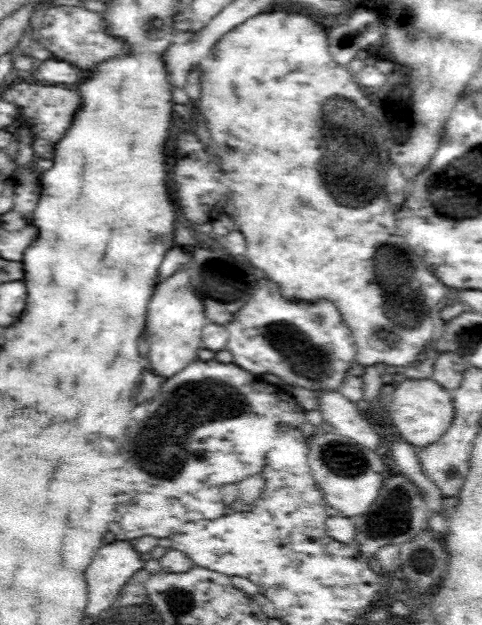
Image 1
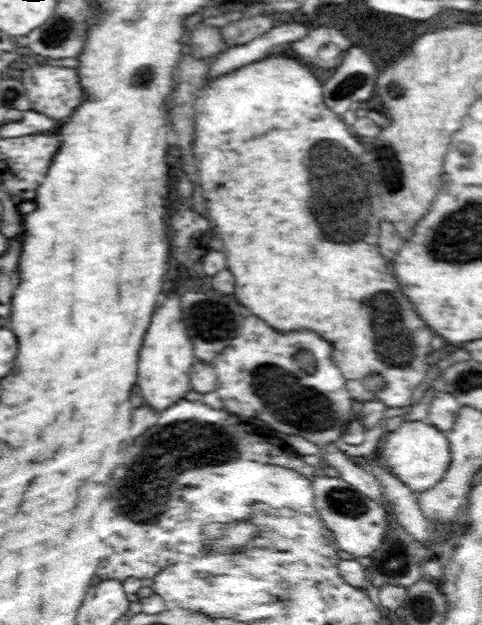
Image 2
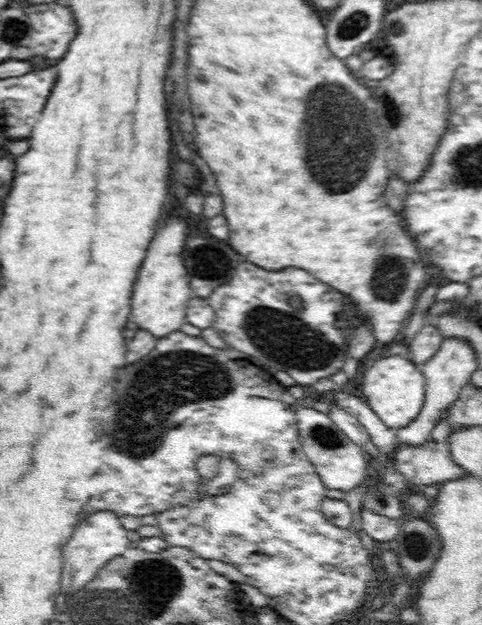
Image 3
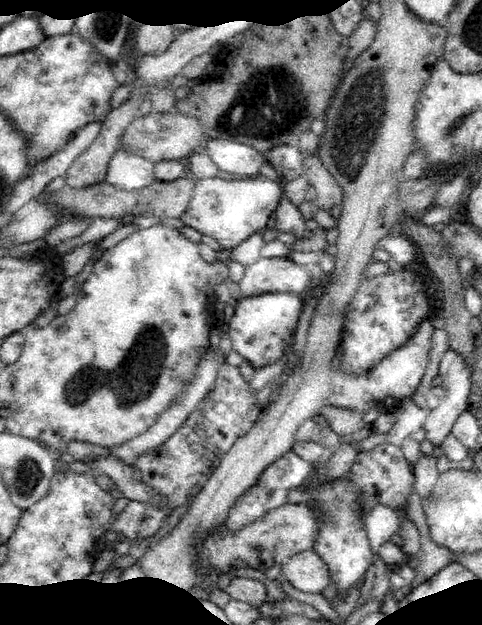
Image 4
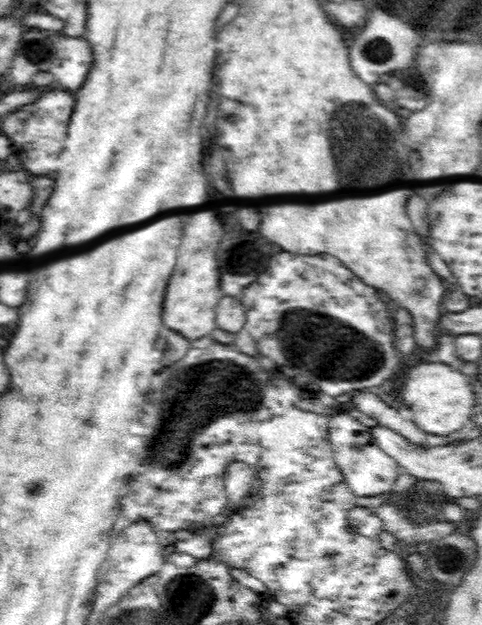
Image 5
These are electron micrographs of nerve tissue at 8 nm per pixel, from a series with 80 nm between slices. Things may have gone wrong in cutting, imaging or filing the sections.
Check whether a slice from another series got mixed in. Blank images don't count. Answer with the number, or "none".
4

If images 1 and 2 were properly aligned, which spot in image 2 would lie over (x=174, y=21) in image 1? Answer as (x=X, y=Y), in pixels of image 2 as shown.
(x=160, y=70)

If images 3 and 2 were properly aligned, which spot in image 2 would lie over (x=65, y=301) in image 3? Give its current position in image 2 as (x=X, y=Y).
(x=82, y=374)

